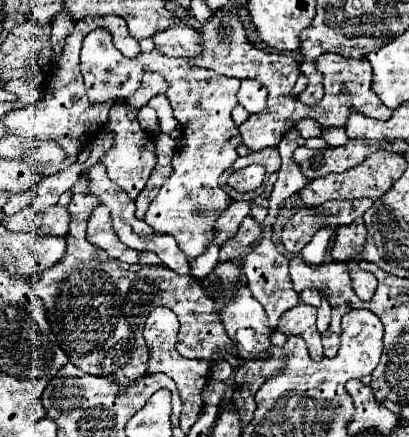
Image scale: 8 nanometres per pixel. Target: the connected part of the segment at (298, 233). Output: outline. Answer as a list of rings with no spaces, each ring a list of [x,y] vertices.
[[[360,198],[340,202],[330,200],[314,208],[300,208],[282,230],[282,246],[288,252],[298,254],[320,228],[336,230],[344,224],[350,224],[360,218],[372,204],[374,200]]]

